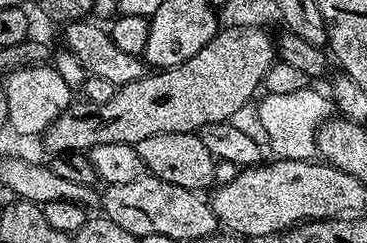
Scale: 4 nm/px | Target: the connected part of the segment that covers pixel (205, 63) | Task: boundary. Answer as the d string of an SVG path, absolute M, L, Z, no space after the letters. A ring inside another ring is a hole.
M229 26L218 30L217 35L185 63L169 69L146 73L138 82L120 87L107 104L84 100L74 101L45 130L43 141L50 155L88 152L99 144L134 145L147 136L160 134L192 134L216 122L236 119L236 114L254 101L253 93L262 89L265 74L275 61L275 38L257 26Z

